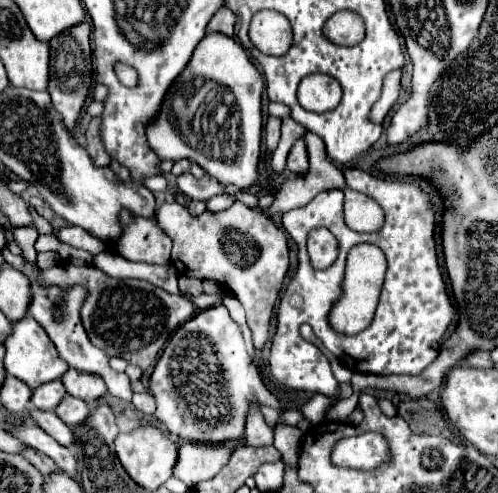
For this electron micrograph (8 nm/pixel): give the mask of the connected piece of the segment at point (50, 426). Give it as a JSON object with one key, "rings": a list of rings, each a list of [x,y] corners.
{"rings":[[[31,411],[31,417],[37,425],[43,425],[43,431],[47,431],[61,445],[69,447],[73,443],[71,427],[67,427],[55,413],[35,413],[35,411]]]}

